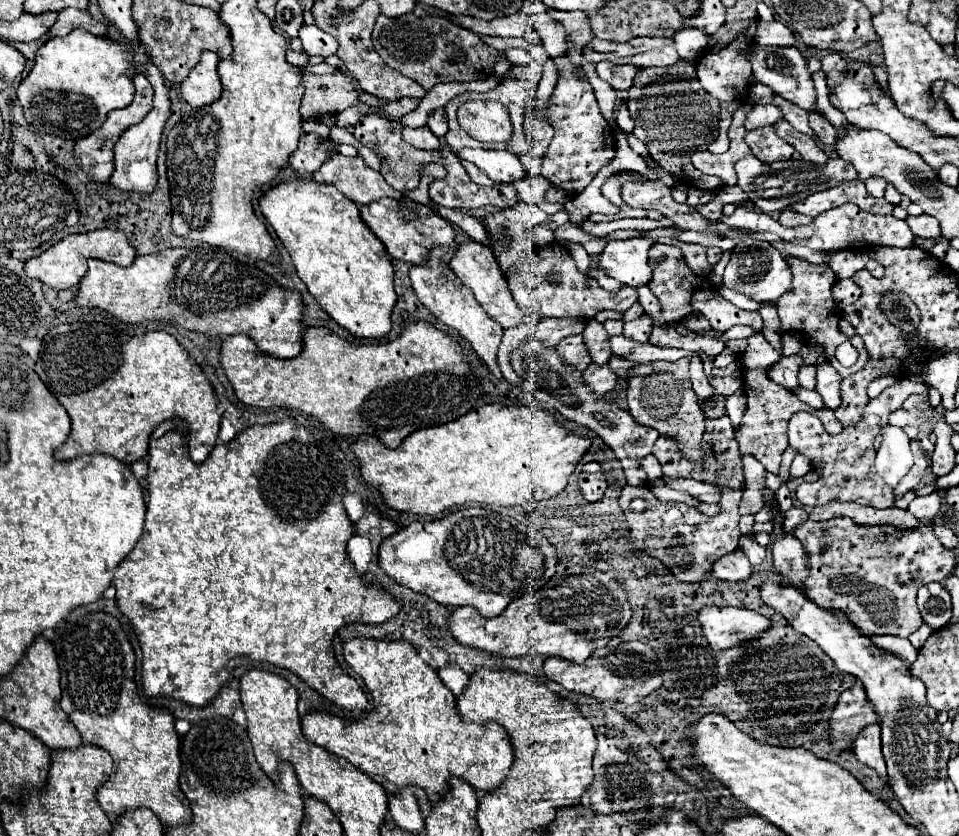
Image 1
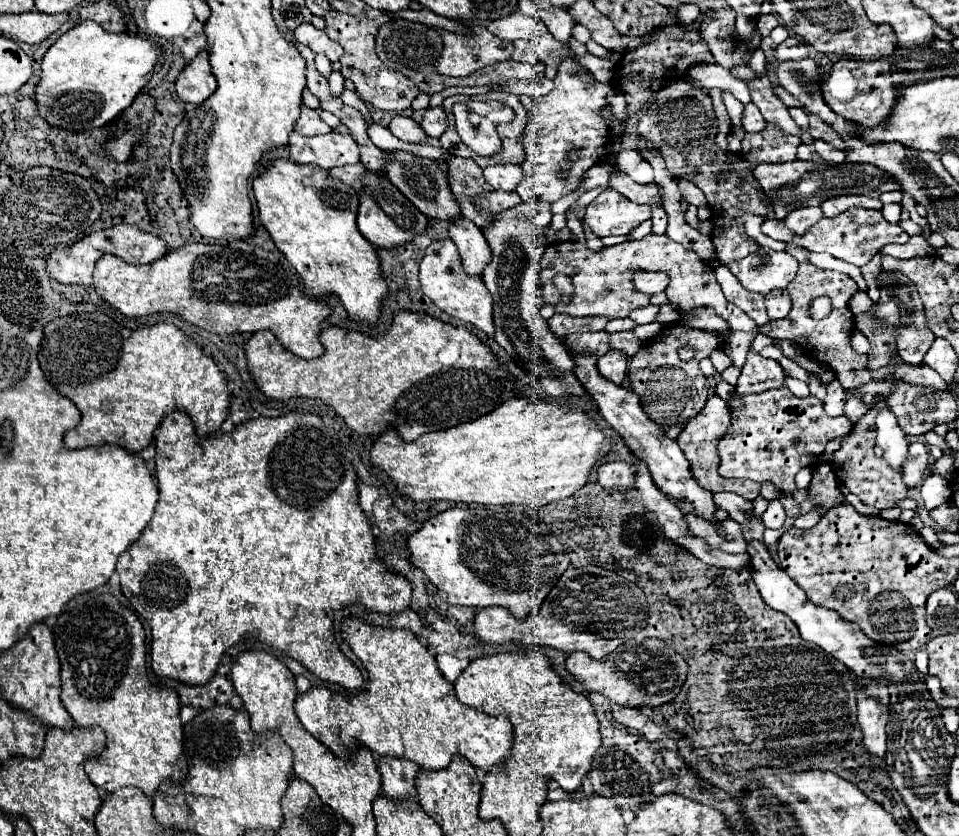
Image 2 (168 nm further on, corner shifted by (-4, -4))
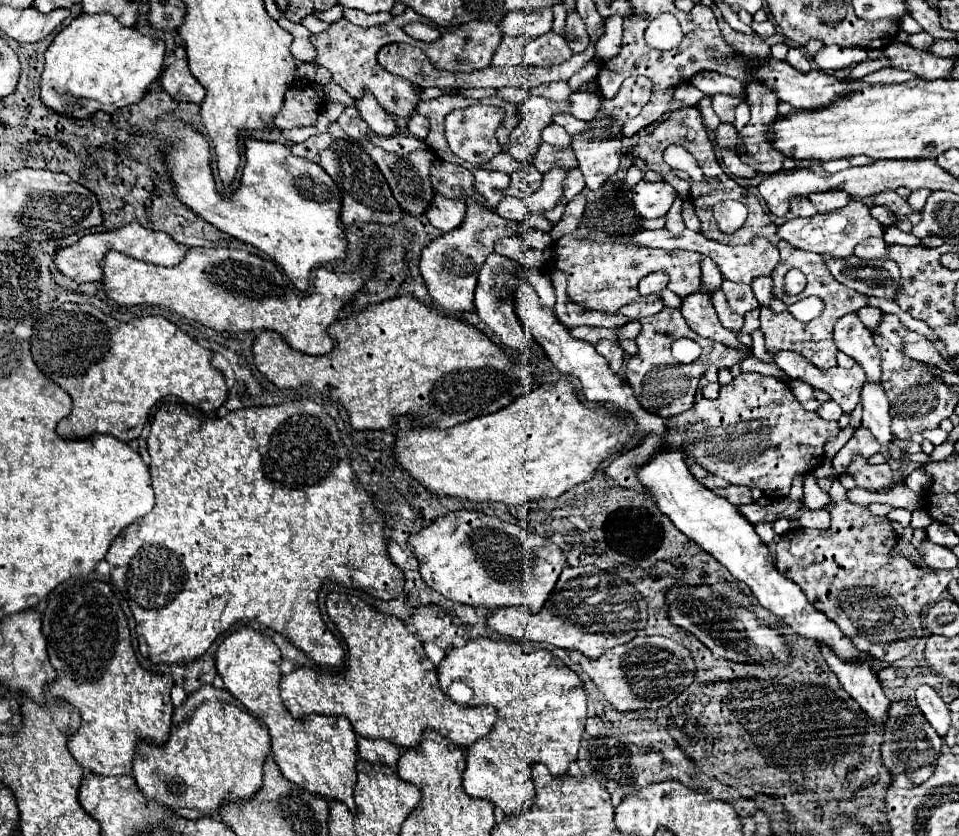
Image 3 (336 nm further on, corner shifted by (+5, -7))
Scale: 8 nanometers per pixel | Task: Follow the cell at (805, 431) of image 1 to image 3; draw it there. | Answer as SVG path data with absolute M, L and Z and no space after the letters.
M855 457L853 463L849 465L849 471L855 477L857 487L865 487L871 491L885 491L893 483L893 471L887 463L883 465L869 465L863 457Z

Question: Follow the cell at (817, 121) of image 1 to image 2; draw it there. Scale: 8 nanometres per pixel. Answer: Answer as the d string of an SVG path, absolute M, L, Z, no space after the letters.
M814 140L814 150L818 152L818 156L822 158L822 160L828 160L828 162L836 162L836 164L842 164L844 160L846 160L846 156L844 156L844 152L842 150L836 150L830 142L826 142L826 140Z

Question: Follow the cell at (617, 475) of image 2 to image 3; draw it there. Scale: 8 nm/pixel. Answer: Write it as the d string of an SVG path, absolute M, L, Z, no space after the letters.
M741 373L738 377L733 377L733 381L720 386L717 399L713 401L701 399L689 411L675 415L673 419L667 419L665 423L667 423L665 435L649 435L639 447L627 451L625 455L619 455L605 469L605 475L615 479L625 489L641 491L643 483L637 479L637 467L645 465L657 451L679 449L683 451L685 459L693 459L697 465L701 465L709 473L723 477L731 481L733 485L757 487L765 493L765 497L771 497L771 499L787 497L793 477L811 473L819 463L823 463L825 441L839 433L839 427L835 421L823 421L819 419L817 413L805 411L795 399L795 395L791 393L787 383L781 383L775 377L763 377L759 373Z

